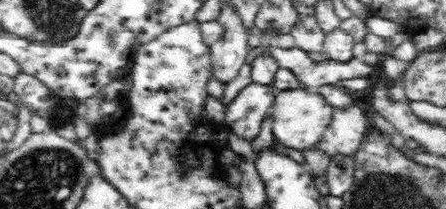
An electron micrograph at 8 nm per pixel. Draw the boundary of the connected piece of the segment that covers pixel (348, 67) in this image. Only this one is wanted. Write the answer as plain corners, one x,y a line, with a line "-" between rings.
273,44
267,45
267,51
275,56
278,65
291,70
299,87
318,91
321,87
335,87
337,81
363,77
371,74
372,67
363,63
360,58
348,62
323,60
317,62
311,59
305,51
293,46
281,49

